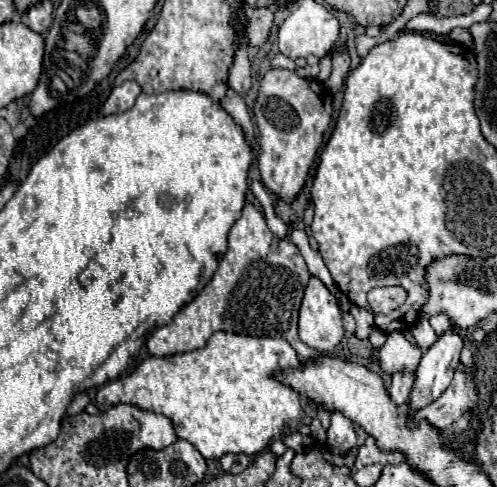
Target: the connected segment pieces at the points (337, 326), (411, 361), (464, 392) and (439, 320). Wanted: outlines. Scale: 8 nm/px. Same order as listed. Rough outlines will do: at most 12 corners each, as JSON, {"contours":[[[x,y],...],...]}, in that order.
{"contours":[[[316,277],[304,291],[302,343],[330,353],[344,337],[338,301]],[[394,331],[380,347],[384,373],[414,373],[422,349]],[[462,369],[432,405],[408,417],[442,433],[466,409],[476,407],[474,381]],[[446,315],[430,317],[430,325],[438,335],[450,329]]]}

